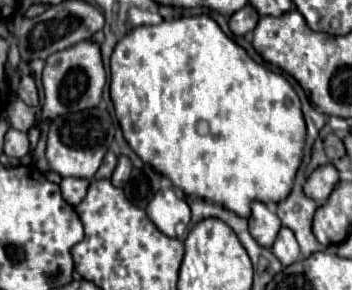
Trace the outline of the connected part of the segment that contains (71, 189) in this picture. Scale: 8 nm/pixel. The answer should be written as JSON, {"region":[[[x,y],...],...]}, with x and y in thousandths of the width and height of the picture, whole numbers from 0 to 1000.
{"region":[[[193,610],[193,617],[176,617],[176,631],[170,631],[176,679],[205,714],[216,714],[244,679],[250,645],[256,645],[256,617],[210,617],[210,610]]]}

